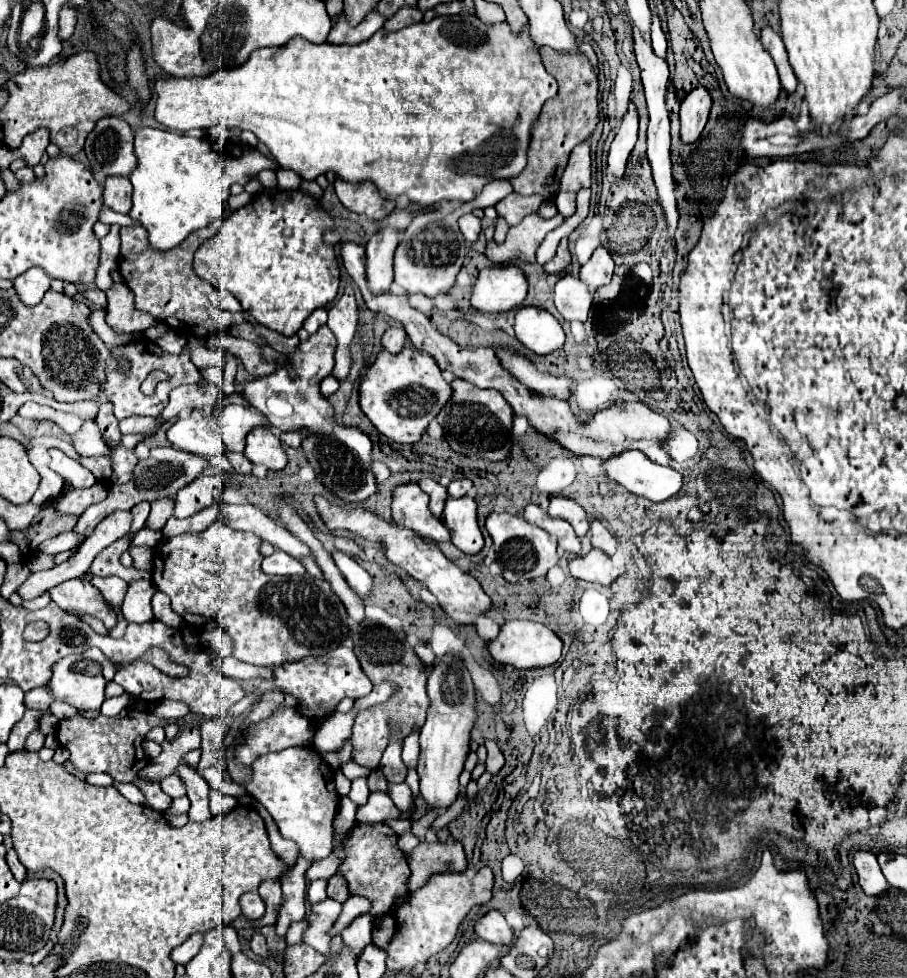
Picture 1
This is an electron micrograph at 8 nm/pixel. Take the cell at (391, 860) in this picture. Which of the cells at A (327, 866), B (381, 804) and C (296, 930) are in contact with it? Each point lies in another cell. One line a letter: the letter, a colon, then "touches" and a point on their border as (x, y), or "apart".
A: touches (343, 859)
B: touches (370, 824)
C: apart

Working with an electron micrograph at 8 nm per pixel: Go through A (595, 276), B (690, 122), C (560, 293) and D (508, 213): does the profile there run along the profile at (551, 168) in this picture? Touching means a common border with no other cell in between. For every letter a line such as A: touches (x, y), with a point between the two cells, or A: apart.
A: apart
B: apart
C: apart
D: touches (529, 195)

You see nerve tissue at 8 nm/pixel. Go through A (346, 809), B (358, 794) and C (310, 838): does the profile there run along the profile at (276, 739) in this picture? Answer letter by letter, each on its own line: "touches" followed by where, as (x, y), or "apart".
A: apart
B: apart
C: touches (278, 750)

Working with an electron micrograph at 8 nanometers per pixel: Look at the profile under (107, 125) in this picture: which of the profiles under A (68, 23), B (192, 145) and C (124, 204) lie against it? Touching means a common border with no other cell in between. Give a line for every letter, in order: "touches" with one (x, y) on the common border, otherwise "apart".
A: apart
B: touches (134, 154)
C: touches (118, 175)

